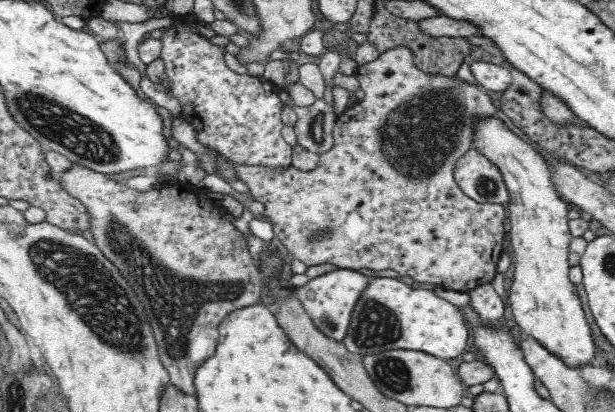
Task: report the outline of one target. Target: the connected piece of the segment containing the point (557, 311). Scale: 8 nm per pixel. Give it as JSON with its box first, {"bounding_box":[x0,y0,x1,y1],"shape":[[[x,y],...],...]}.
{"bounding_box":[472,117,598,368],"shape":[[[498,117],[480,120],[476,124],[472,146],[478,147],[482,153],[486,154],[486,157],[490,158],[490,161],[498,165],[510,194],[508,210],[511,230],[509,235],[514,249],[512,260],[515,263],[514,280],[512,280],[508,298],[514,320],[522,330],[523,336],[532,338],[547,352],[563,362],[567,368],[598,365],[592,363],[592,360],[596,358],[596,342],[594,342],[592,330],[585,318],[582,302],[576,294],[575,284],[569,279],[571,266],[568,256],[573,237],[568,230],[567,216],[571,206],[556,193],[550,179],[548,165],[534,147],[522,141],[519,134],[514,134]]]}

